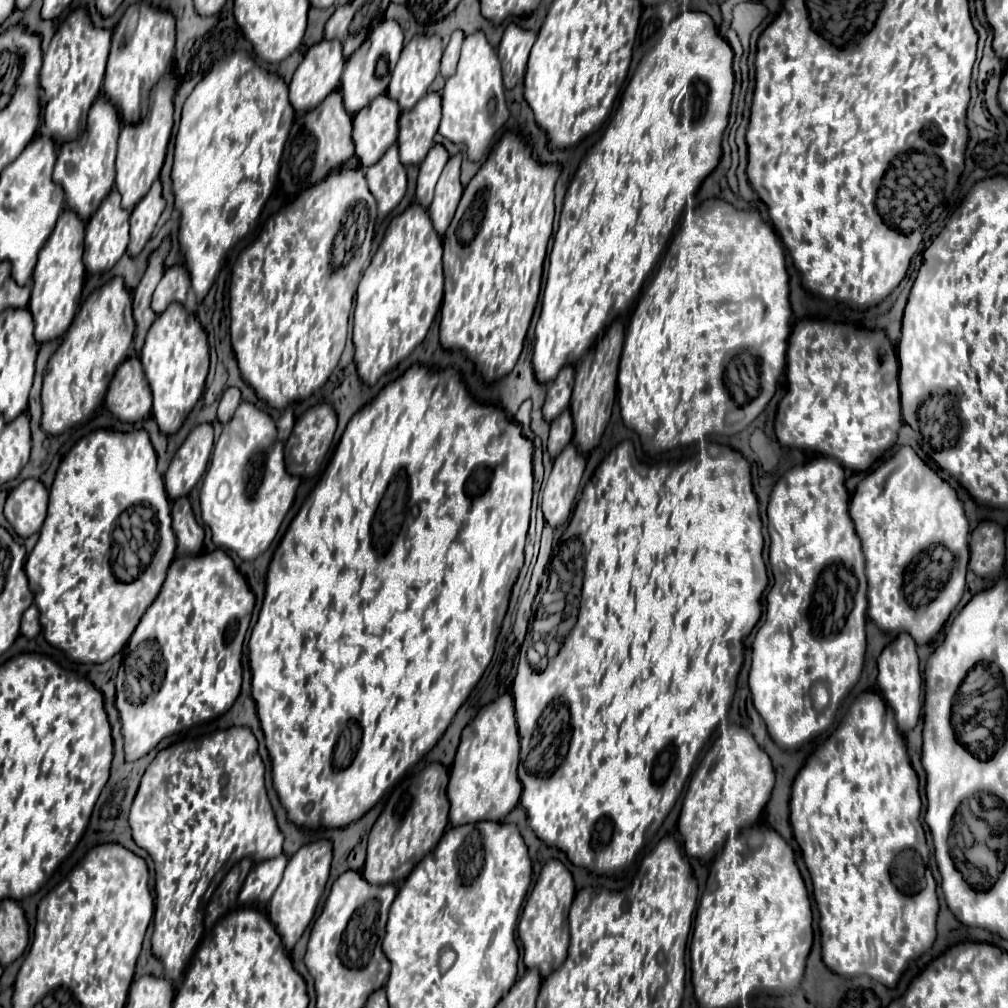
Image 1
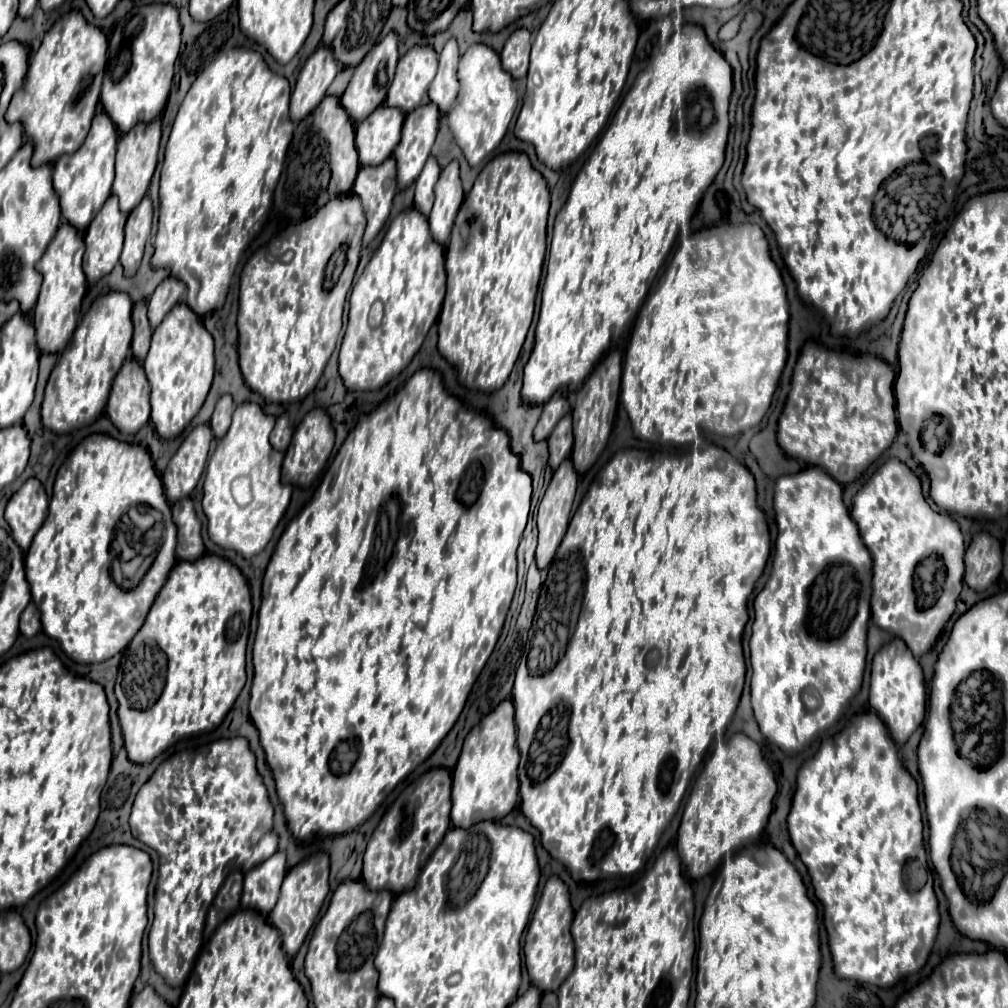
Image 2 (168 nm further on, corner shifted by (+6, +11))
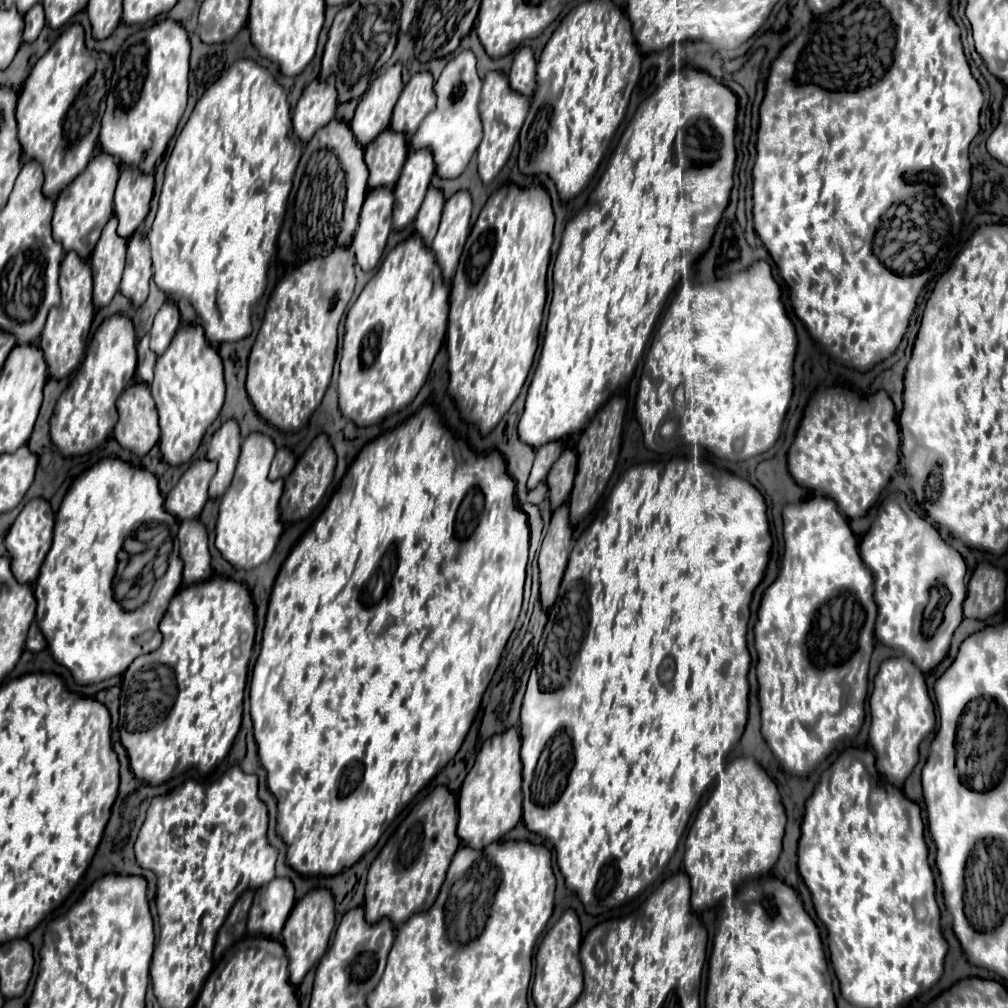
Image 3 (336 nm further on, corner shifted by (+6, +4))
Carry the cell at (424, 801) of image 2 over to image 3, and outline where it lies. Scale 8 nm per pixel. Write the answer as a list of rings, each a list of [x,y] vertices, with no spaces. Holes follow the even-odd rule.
[[[446,786],[434,788],[422,802],[412,808],[412,812],[398,826],[398,830],[392,834],[388,844],[370,866],[364,898],[366,922],[380,922],[380,918],[388,918],[400,926],[412,914],[432,906],[446,878],[452,856],[460,846],[456,826],[456,798]]]

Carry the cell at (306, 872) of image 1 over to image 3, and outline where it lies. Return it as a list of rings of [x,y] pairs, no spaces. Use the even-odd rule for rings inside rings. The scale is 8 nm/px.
[[[312,890],[300,902],[296,902],[296,906],[282,930],[282,942],[284,942],[286,954],[290,958],[290,980],[294,986],[300,986],[300,982],[304,980],[308,970],[314,968],[320,962],[320,958],[326,954],[330,934],[334,932],[334,924],[336,924],[334,898],[328,890]]]

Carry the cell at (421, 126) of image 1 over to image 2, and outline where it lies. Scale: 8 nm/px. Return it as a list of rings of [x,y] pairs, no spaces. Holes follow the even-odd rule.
[[[426,103],[410,111],[404,119],[402,137],[394,151],[394,159],[398,165],[398,187],[404,189],[420,175],[432,143],[438,131],[440,111],[436,111],[434,103]]]

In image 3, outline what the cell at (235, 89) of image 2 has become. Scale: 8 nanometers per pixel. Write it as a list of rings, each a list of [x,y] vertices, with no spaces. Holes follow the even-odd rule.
[[[238,60],[230,66],[230,70],[224,72],[220,80],[216,80],[204,96],[198,100],[188,124],[184,126],[182,134],[176,140],[176,146],[168,158],[166,164],[166,178],[160,192],[160,206],[152,224],[152,232],[148,234],[150,250],[152,250],[152,264],[154,264],[154,282],[156,286],[180,308],[182,324],[200,324],[206,332],[206,338],[210,344],[220,346],[222,342],[238,342],[252,334],[252,310],[260,302],[266,290],[268,282],[268,266],[272,256],[276,254],[276,240],[280,232],[280,222],[284,220],[288,196],[292,190],[292,174],[300,162],[302,154],[302,142],[296,138],[292,130],[292,118],[290,118],[290,104],[286,102],[284,88],[274,80],[274,76],[262,68],[254,60]]]

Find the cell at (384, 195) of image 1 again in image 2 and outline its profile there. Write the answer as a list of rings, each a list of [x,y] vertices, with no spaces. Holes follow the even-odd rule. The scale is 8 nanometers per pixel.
[[[388,157],[384,163],[376,167],[360,167],[354,183],[354,193],[360,197],[364,211],[366,211],[366,233],[364,245],[368,245],[378,231],[382,229],[384,221],[390,215],[392,199],[396,195],[396,161]]]

